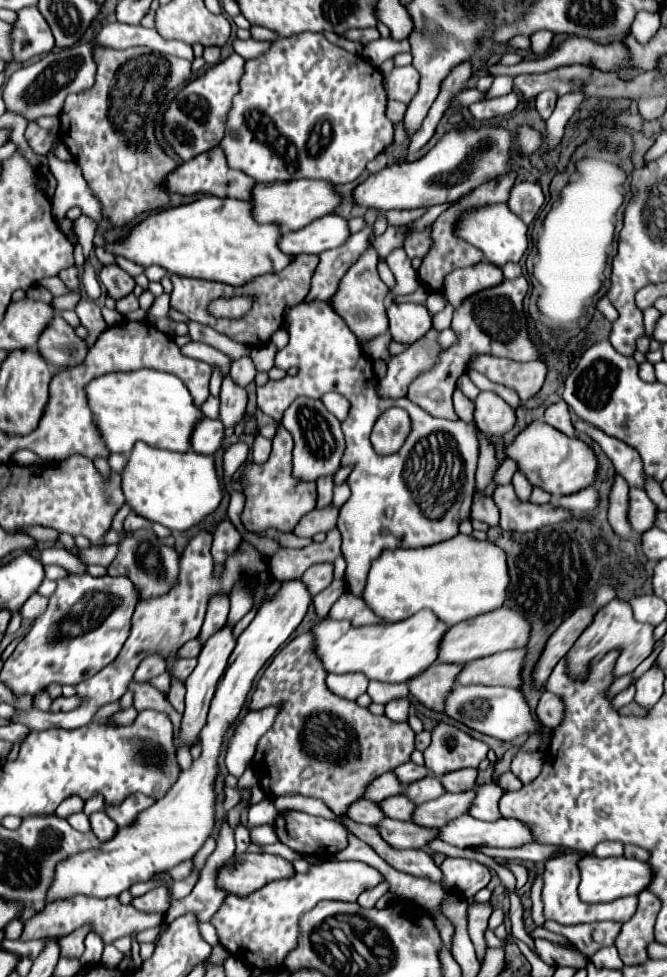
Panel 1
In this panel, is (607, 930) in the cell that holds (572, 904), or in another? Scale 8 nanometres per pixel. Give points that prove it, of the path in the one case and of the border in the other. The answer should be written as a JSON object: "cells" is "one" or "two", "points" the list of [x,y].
{"cells":"two","points":[[547,920],[552,920],[561,923],[562,925],[577,925],[582,923],[602,921],[619,921],[622,924]]}

